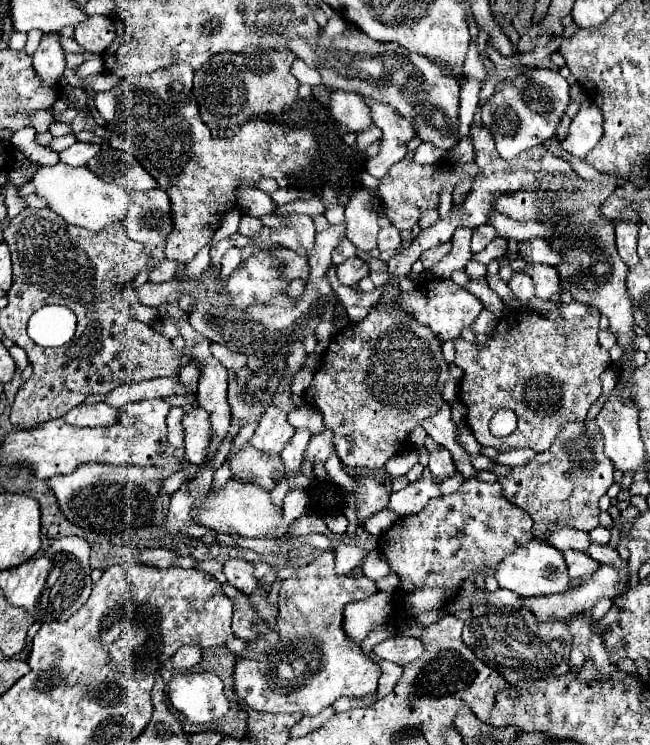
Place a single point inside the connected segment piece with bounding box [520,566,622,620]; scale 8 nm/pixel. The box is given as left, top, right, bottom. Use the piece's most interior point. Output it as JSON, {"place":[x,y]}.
{"place":[606,582]}

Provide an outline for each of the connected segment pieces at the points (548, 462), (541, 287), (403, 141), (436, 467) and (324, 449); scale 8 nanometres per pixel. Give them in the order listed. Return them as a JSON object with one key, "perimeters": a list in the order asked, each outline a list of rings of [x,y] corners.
{"perimeters":[[[[572,422],[566,424],[560,434],[556,436],[554,444],[550,450],[544,454],[538,454],[536,460],[524,464],[524,466],[514,466],[506,476],[498,476],[498,482],[502,484],[504,496],[522,508],[524,512],[530,514],[534,520],[534,538],[540,538],[546,542],[548,538],[548,524],[564,524],[576,530],[592,530],[598,526],[598,500],[608,492],[608,488],[614,484],[614,468],[612,460],[604,454],[604,444],[600,430],[596,428],[596,422]]],[[[532,264],[530,276],[534,280],[536,296],[540,300],[552,300],[554,294],[562,294],[560,276],[558,276],[558,270],[556,268],[544,266],[544,264]]],[[[364,98],[364,100],[370,108],[374,126],[382,130],[380,152],[374,158],[366,160],[366,170],[376,178],[384,178],[390,166],[406,156],[406,144],[414,138],[412,124],[408,124],[408,120],[400,120],[400,114],[396,114],[386,104],[380,104],[374,98]]],[[[438,448],[438,450],[432,450],[432,452],[430,452],[428,470],[430,470],[436,478],[448,478],[448,476],[458,474],[458,470],[454,468],[454,462],[452,462],[452,454],[450,454],[446,448]]],[[[324,430],[322,434],[318,436],[312,436],[310,438],[310,444],[306,448],[306,454],[304,454],[304,460],[312,464],[312,468],[316,466],[324,466],[324,462],[330,458],[330,454],[334,452],[334,442],[332,442],[332,432]]]]}

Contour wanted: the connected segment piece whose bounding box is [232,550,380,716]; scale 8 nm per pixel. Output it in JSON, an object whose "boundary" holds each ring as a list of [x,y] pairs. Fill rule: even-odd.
{"boundary":[[[324,550],[316,560],[306,566],[300,566],[296,576],[282,580],[280,596],[278,596],[278,636],[280,642],[264,656],[262,662],[240,658],[234,666],[234,692],[242,702],[258,712],[272,712],[272,714],[306,714],[314,716],[320,714],[322,708],[334,704],[342,696],[364,696],[378,688],[380,666],[372,662],[362,650],[360,644],[346,638],[342,630],[342,610],[352,600],[368,598],[376,592],[376,584],[368,580],[358,568],[350,570],[348,574],[334,572],[334,552]]]}

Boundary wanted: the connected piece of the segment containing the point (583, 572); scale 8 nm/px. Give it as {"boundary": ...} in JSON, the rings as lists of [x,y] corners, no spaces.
{"boundary":[[[568,550],[568,552],[564,552],[564,558],[566,558],[566,564],[568,564],[570,578],[588,576],[588,574],[592,574],[592,572],[596,572],[600,568],[600,564],[596,560],[592,560],[586,552]]]}

